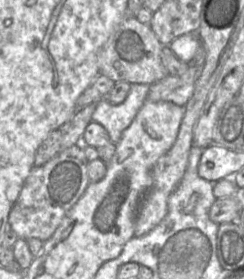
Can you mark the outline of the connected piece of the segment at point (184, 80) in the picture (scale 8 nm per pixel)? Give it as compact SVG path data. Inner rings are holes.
M190 64L189 69L181 76L167 75L164 79L150 85L147 100L173 102L185 106L192 97L195 83L202 68Z

